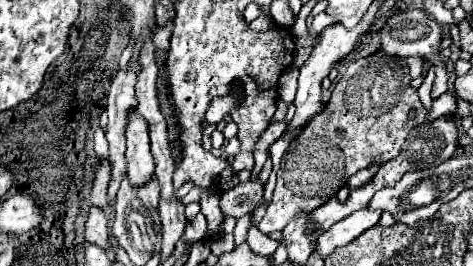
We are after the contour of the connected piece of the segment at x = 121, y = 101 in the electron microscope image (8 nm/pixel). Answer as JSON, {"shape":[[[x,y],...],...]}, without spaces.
{"shape":[[[128,63],[126,71],[118,71],[112,85],[110,85],[110,93],[108,93],[108,105],[106,105],[106,113],[108,113],[108,131],[106,131],[106,139],[110,143],[110,163],[112,163],[112,181],[108,187],[108,201],[110,205],[114,205],[120,181],[126,175],[126,121],[128,121],[128,111],[136,109],[138,99],[134,95],[134,85],[136,85],[136,65]]]}

